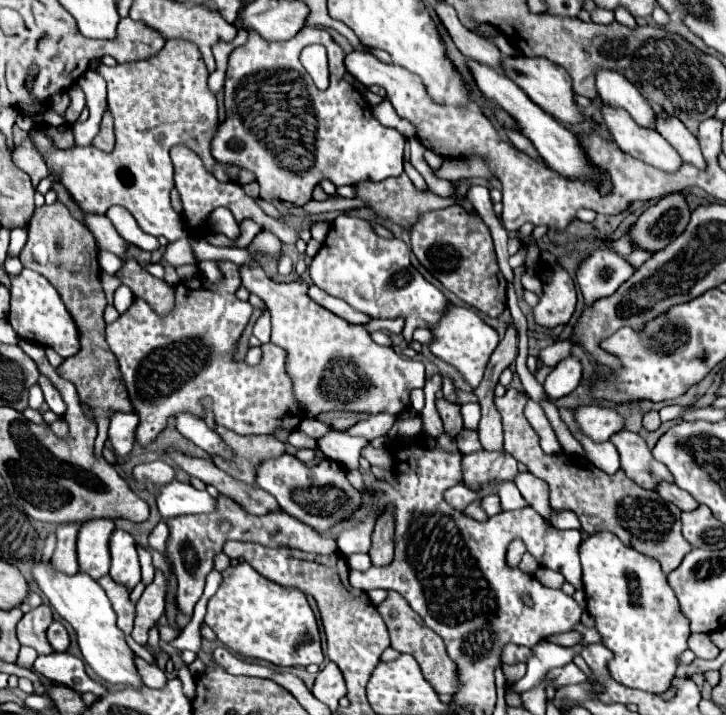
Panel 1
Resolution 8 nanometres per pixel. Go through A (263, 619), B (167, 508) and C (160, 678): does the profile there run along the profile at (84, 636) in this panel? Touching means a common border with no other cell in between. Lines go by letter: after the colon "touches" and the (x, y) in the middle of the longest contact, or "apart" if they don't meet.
A: apart
B: apart
C: touches (138, 671)

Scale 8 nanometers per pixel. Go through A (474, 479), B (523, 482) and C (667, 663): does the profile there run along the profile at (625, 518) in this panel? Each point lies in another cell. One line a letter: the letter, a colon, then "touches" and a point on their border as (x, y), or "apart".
A: touches (512, 455)
B: touches (543, 481)
C: touches (632, 547)

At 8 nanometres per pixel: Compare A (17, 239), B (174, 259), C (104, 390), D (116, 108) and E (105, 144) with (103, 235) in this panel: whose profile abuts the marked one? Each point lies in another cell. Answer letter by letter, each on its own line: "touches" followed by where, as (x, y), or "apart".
A: apart
B: apart
C: touches (91, 233)
D: touches (93, 212)
E: apart

